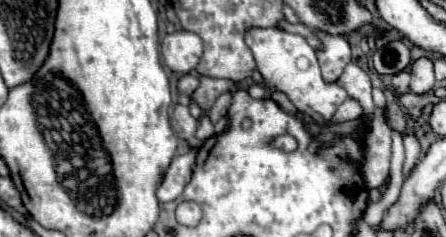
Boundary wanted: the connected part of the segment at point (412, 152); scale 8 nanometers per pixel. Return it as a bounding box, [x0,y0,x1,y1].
[403,135,419,173]

